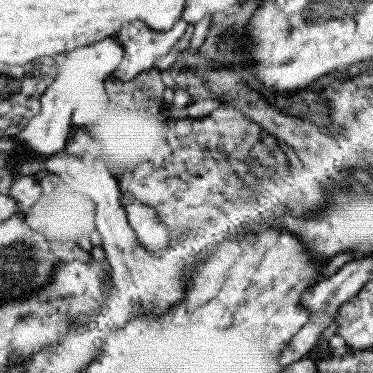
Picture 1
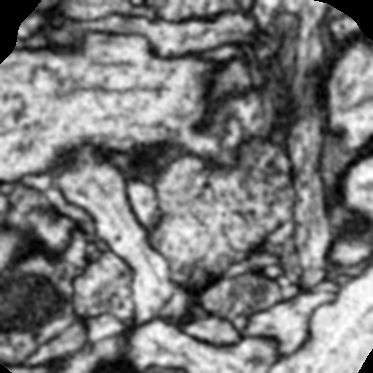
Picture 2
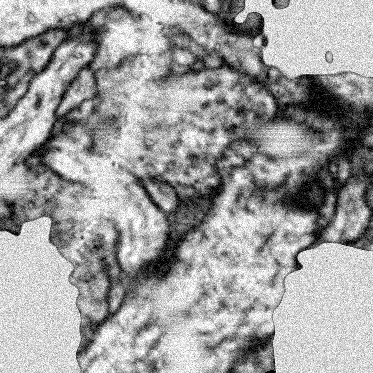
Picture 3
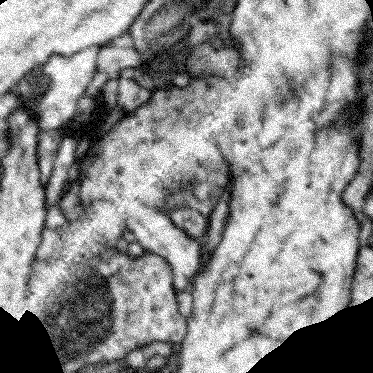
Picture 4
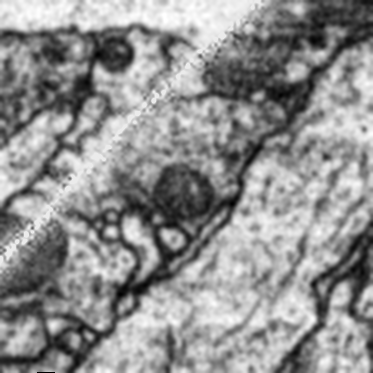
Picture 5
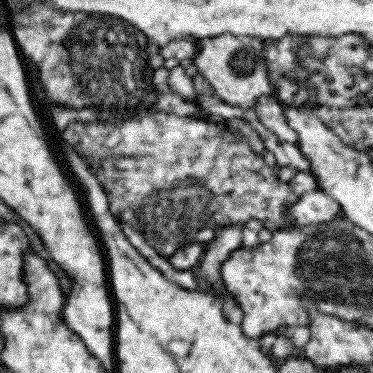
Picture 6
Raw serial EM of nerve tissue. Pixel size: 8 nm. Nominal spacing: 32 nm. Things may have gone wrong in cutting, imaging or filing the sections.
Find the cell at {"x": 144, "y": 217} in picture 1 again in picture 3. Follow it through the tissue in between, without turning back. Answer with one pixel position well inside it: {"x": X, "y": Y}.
{"x": 165, "y": 196}

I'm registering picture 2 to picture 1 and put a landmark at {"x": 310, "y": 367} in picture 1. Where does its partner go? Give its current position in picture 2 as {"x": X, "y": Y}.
{"x": 100, "y": 2}

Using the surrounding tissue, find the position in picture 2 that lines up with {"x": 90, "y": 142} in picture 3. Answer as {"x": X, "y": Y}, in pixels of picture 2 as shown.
{"x": 174, "y": 288}

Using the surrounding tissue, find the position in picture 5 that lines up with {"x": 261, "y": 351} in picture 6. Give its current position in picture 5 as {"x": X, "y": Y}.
{"x": 91, "y": 343}

